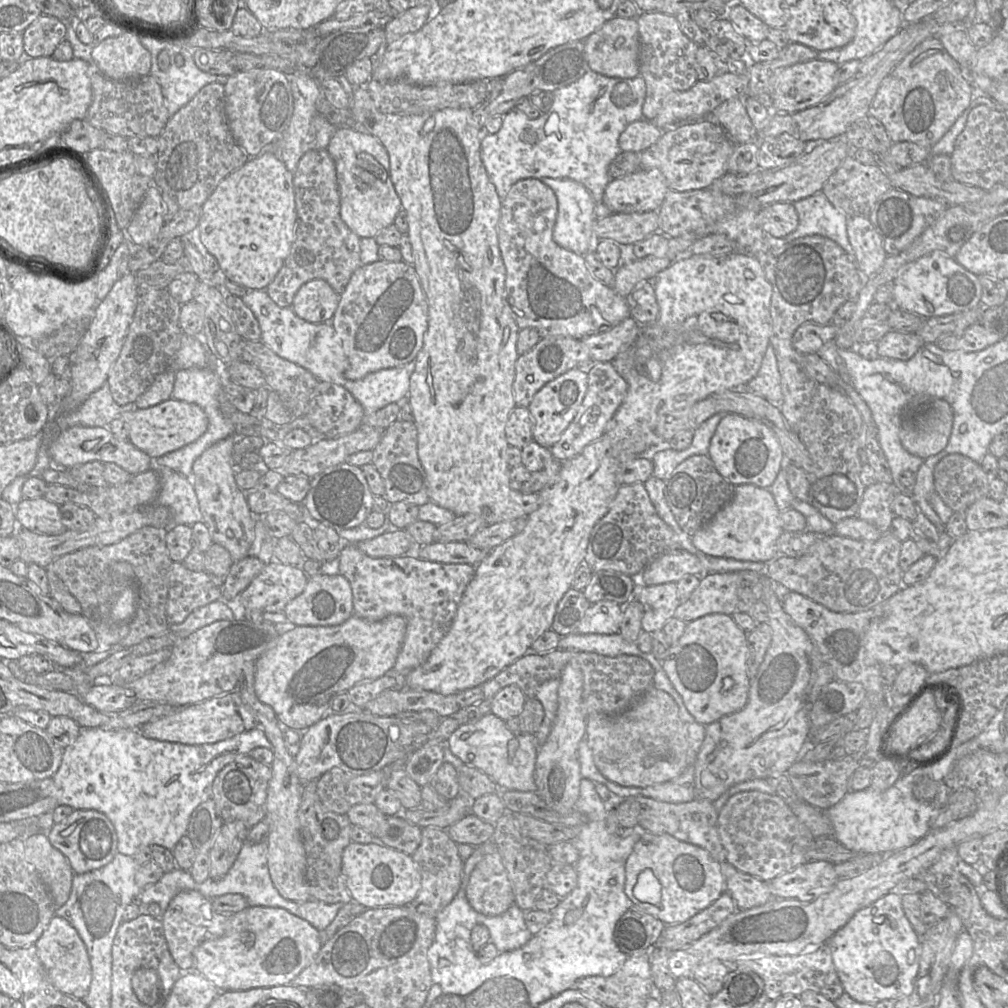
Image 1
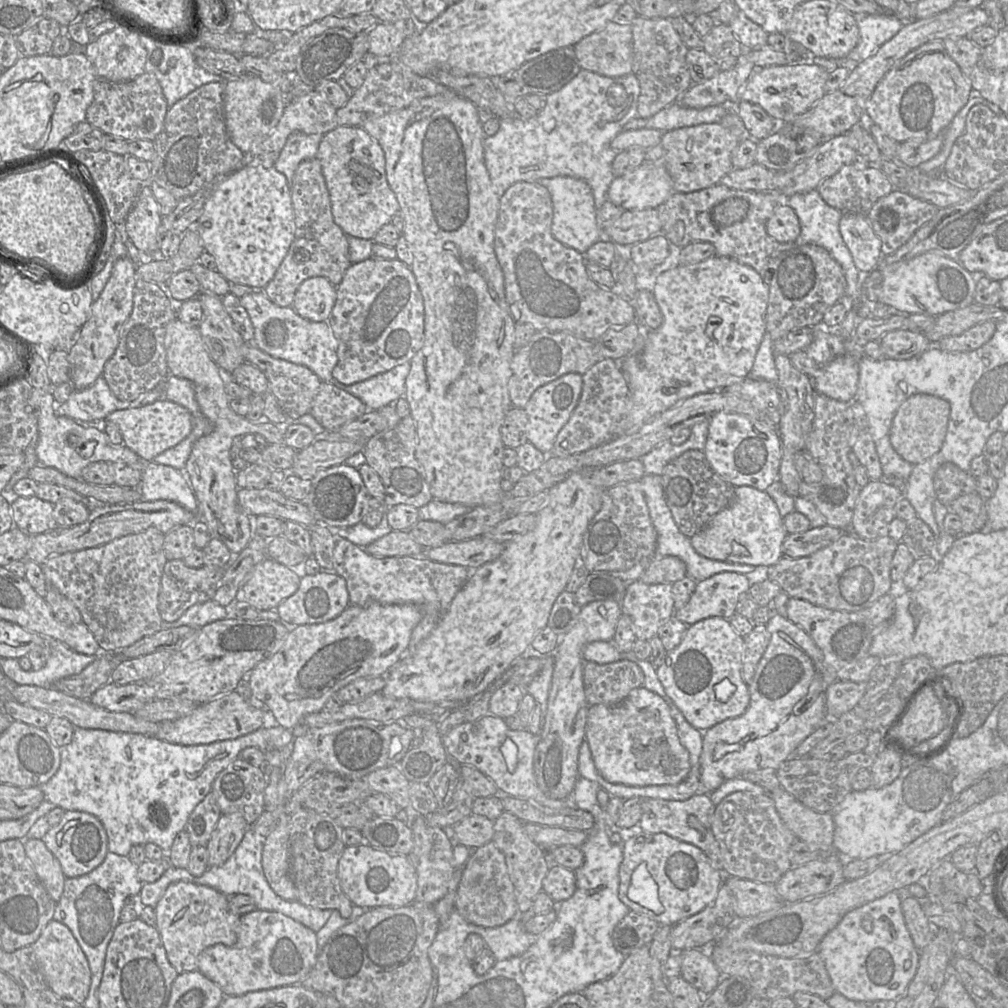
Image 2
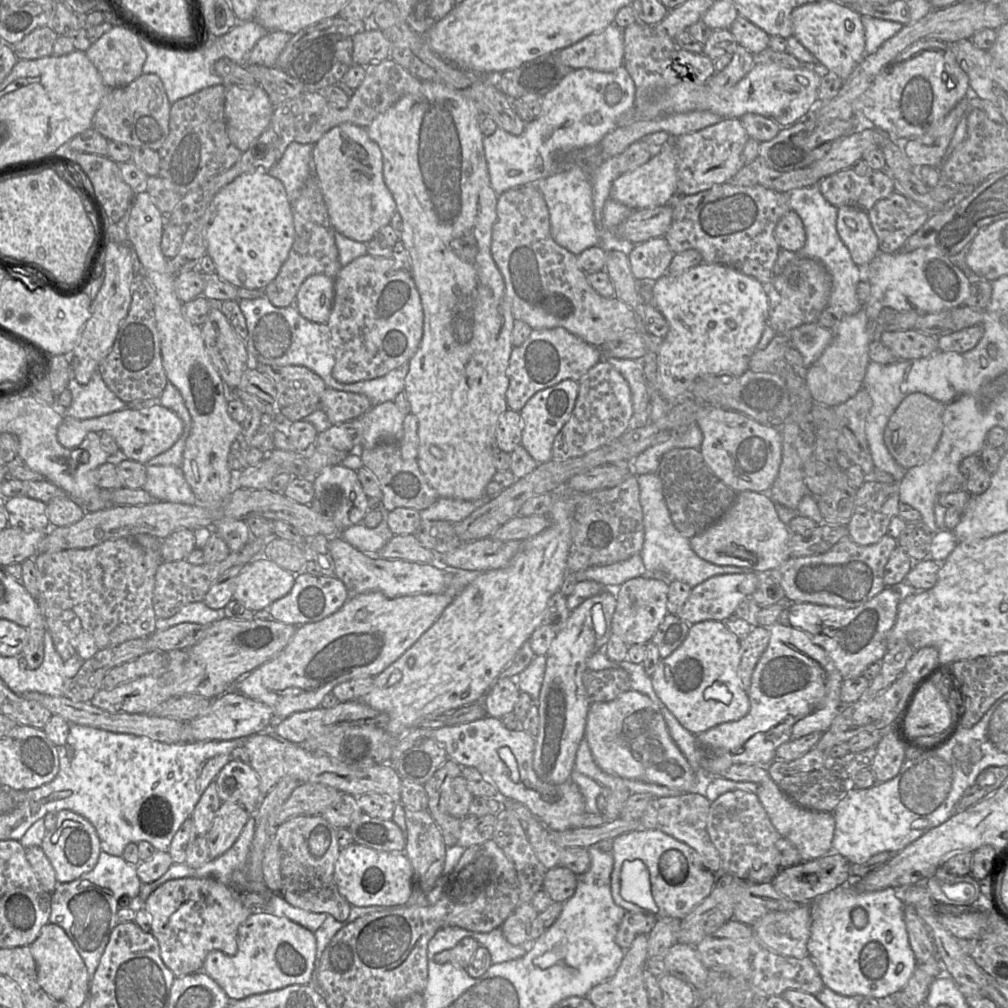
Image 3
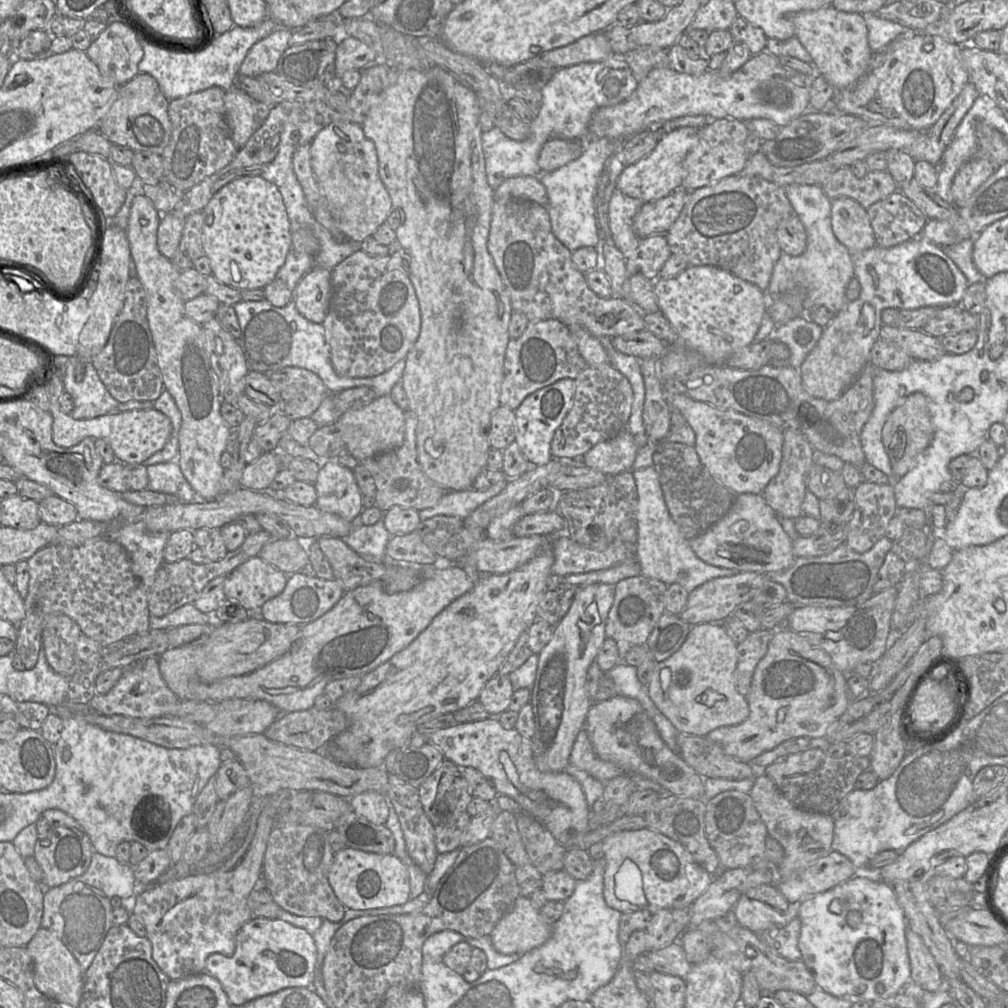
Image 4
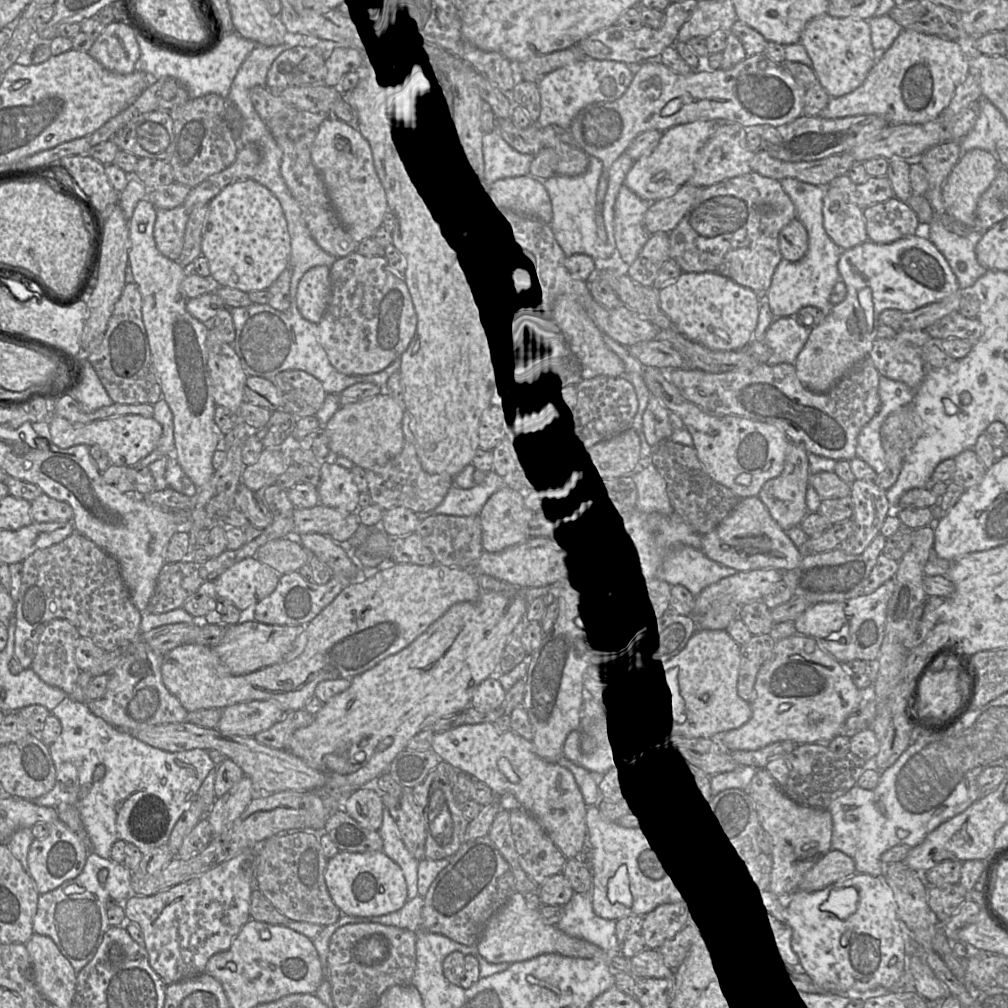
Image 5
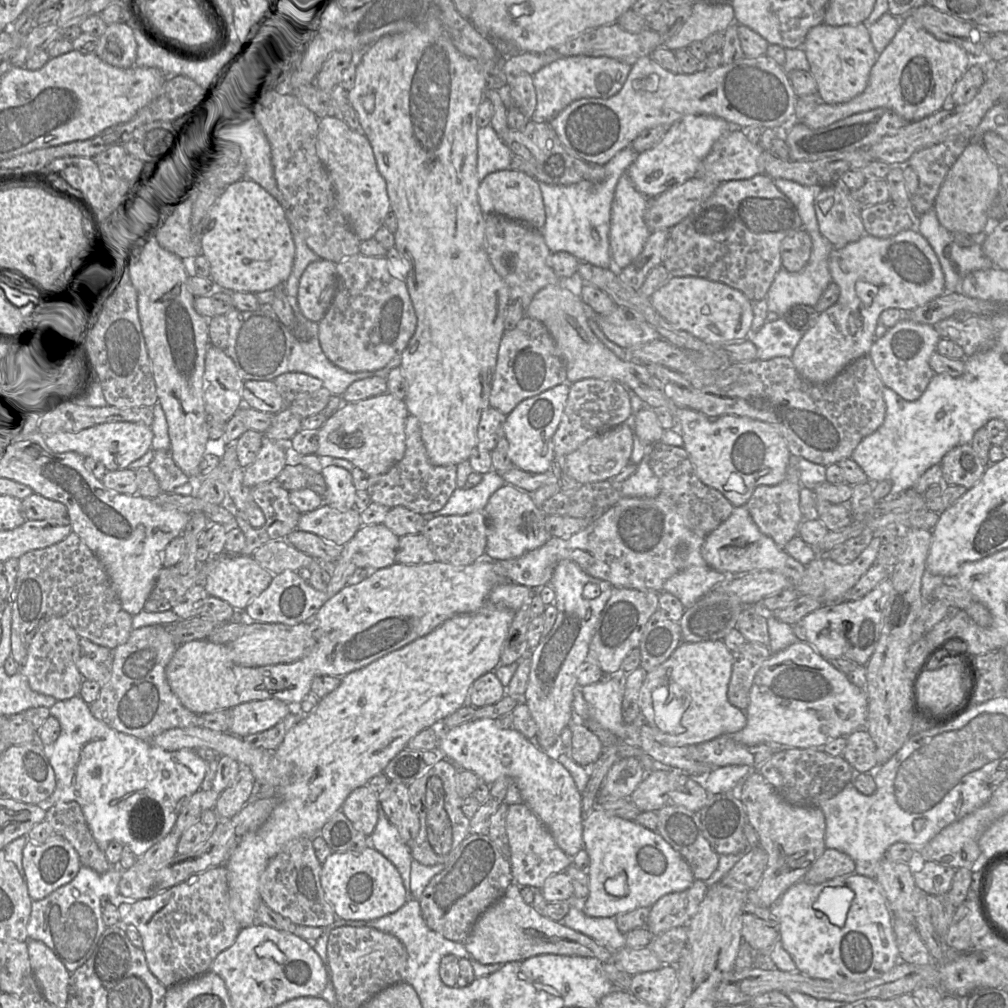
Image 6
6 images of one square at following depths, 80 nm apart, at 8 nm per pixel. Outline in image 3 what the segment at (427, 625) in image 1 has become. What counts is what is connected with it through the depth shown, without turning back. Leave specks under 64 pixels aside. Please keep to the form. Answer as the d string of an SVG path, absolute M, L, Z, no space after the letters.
M339 536L328 537L328 549L335 566L335 577L341 580L348 593L354 597L366 592L378 591L389 599L401 596L439 594L451 583L455 570L448 570L440 565L414 563L399 559L384 559L378 554L366 554Z

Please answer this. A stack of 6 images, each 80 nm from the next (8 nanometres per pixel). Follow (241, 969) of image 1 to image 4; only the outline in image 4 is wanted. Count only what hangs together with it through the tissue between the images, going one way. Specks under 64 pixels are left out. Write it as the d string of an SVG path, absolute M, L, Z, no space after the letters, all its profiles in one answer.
M252 917L238 931L233 955L209 955L205 972L219 981L231 1006L237 1007L286 988L311 987L316 959L313 936L304 929L280 919Z

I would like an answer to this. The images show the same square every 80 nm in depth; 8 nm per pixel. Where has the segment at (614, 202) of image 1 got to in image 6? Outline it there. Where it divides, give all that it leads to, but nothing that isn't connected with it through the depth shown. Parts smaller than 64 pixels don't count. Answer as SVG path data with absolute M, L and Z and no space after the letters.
M705 114L684 116L670 126L657 145L638 154L626 172L641 194L654 198L697 175L700 164L713 145L731 128L727 121L719 117Z

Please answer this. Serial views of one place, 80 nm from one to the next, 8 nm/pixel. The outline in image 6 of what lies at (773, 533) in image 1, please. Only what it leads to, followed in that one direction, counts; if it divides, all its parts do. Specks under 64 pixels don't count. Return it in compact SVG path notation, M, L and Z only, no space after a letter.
M745 506L734 507L729 518L705 537L702 557L707 566L727 575L760 571L781 573L790 580L791 587L802 580L806 570L770 537L761 533Z

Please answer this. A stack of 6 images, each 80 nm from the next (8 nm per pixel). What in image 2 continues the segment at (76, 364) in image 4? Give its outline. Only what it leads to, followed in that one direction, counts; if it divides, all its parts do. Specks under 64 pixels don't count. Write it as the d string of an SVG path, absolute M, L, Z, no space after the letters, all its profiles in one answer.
M101 375L87 388L73 389L66 402L56 405L55 412L75 420L103 422L111 412L128 408L132 408L131 401L118 399Z

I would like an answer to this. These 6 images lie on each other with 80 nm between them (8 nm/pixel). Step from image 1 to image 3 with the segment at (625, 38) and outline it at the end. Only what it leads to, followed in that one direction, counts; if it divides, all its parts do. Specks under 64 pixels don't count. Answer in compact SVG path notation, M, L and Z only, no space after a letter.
M610 24L604 30L561 49L559 56L572 70L588 68L599 72L612 72L624 62L623 30Z

